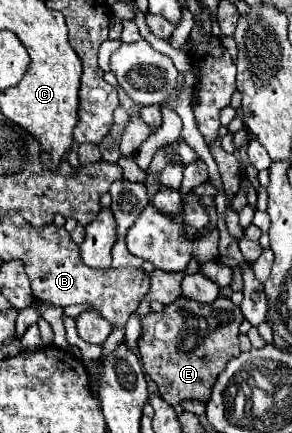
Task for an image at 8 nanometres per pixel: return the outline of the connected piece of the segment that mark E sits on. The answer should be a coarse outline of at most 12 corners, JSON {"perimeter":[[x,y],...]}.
{"perimeter":[[179,296],[139,354],[167,404],[207,402],[239,350],[241,308]]}

